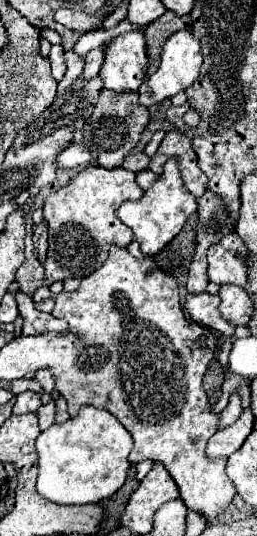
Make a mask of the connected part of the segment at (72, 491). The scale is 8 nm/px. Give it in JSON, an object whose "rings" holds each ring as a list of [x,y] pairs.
{"rings":[[[82,405],[76,417],[64,421],[62,425],[54,423],[38,435],[36,453],[40,473],[36,489],[42,497],[60,505],[100,503],[124,485],[130,469],[130,449],[130,433],[110,411]]]}

